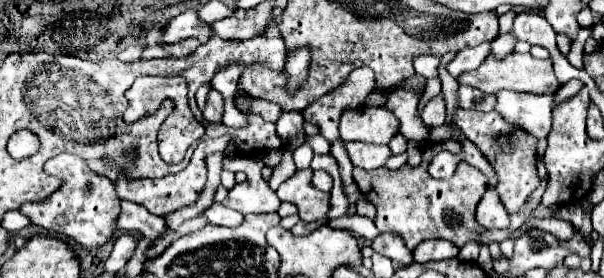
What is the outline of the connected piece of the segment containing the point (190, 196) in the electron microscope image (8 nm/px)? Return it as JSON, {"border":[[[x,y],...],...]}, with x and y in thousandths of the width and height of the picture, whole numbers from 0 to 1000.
{"border":[[[341,504],[334,518],[328,518],[328,532],[321,540],[321,561],[311,590],[308,612],[295,619],[295,626],[278,626],[272,640],[262,647],[248,647],[248,640],[235,640],[235,647],[215,647],[215,640],[202,640],[192,655],[192,698],[202,719],[215,719],[215,727],[228,727],[235,734],[245,763],[272,777],[278,763],[288,763],[301,741],[321,734],[328,698],[334,691],[338,662],[341,662],[341,561],[354,554],[354,547],[371,547],[374,540],[374,504]]]}

